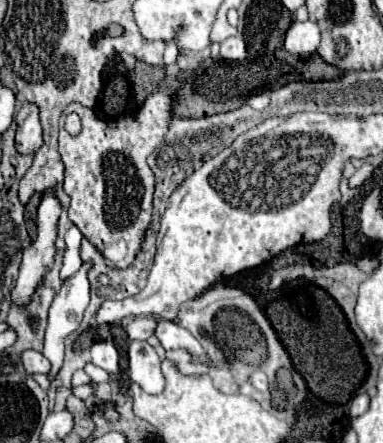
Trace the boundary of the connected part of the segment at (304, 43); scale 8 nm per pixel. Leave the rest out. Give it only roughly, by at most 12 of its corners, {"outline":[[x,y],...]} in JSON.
{"outline":[[293,22],[283,48],[311,56],[319,44],[319,26]]}

